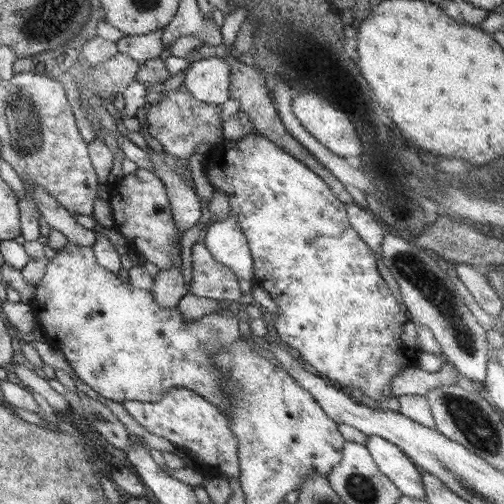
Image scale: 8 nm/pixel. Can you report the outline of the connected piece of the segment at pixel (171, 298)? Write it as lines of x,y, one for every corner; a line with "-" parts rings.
172,266
170,270
160,270
155,276
154,284
151,290
160,308
174,308
188,292
184,276
178,266

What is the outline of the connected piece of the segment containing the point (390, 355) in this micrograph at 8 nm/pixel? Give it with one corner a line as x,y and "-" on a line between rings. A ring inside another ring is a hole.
250,133
239,140
222,140
213,146
206,161
203,163
204,175
208,179
208,183
214,187
214,192
222,191
228,195
230,201
230,218
236,218
242,227
242,233
246,235
248,248
252,255
252,263
254,263
254,278
250,280
253,287
260,287
266,290
272,300
276,303
277,311
272,314
274,328
278,333
281,342
286,342
288,346
298,350
305,364
313,366
319,376
328,380
328,382
339,382
346,390
350,391
353,387
358,387
363,394
370,396
376,403
385,401
392,403
392,379
410,366
416,366
418,357
424,350
420,348
418,342
419,326
412,321
409,312
401,310
401,304
398,302
392,288
385,282
383,276
378,270
376,255
374,251
360,238
360,235
352,228
347,218
346,205
340,202
334,196
331,188
320,178
315,172
312,172
296,157
290,156
283,149
278,148
271,140
260,136
257,133

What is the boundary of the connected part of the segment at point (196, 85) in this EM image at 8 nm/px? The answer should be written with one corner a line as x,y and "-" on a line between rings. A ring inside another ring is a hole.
209,55
193,62
182,82
196,100
222,105
230,98
229,79
230,68
223,58

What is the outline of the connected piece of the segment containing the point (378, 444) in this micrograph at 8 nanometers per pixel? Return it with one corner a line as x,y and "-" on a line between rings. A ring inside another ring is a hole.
367,436
366,448
380,472
382,472
404,496
424,499
426,495
421,482
421,471
404,452
394,444
380,438
380,436

